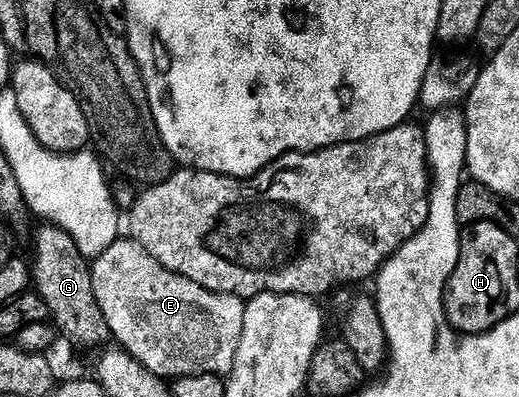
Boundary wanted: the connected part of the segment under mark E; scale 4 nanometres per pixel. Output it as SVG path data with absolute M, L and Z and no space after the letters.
M131 237L118 238L116 242L112 244L111 247L105 249L103 255L94 260L90 266L93 292L96 293L97 304L101 307L101 313L105 313L105 321L111 330L112 340L114 340L122 350L126 351L127 354L133 356L137 361L141 361L141 365L145 365L145 369L149 369L164 381L174 381L181 377L197 377L198 375L227 377L235 370L235 358L237 357L237 351L241 345L242 333L245 329L245 309L247 308L247 304L244 300L237 298L236 295L214 295L213 292L205 290L201 285L197 285L193 281L181 277L176 271L165 269L165 265L158 263L140 243L135 242L134 238Z

